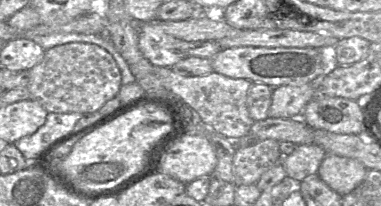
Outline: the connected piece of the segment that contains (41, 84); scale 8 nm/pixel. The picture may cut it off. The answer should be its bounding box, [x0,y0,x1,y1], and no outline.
[28,42,122,113]

